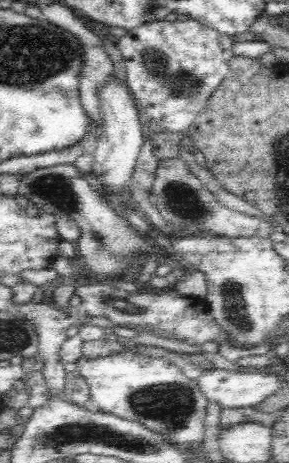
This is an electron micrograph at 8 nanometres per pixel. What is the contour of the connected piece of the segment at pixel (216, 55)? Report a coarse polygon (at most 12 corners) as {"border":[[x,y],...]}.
{"border":[[190,18],[116,39],[126,82],[183,133],[228,75],[234,42]]}

